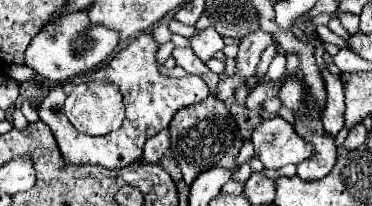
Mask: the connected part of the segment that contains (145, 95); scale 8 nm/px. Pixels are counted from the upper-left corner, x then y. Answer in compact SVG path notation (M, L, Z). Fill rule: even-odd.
M142 33L130 45L126 45L120 53L116 53L108 65L96 71L96 79L104 79L118 87L118 91L124 97L124 109L126 109L126 119L122 121L122 127L102 137L92 137L76 129L68 129L68 117L64 113L64 99L66 99L64 85L54 87L46 95L46 99L38 107L38 115L52 129L60 155L66 165L92 163L106 169L122 169L142 157L144 141L148 137L154 137L162 129L166 129L176 111L180 111L182 107L202 103L208 97L208 85L198 75L186 75L182 79L160 75L156 65L156 51L158 51L158 45L152 39L152 35Z

